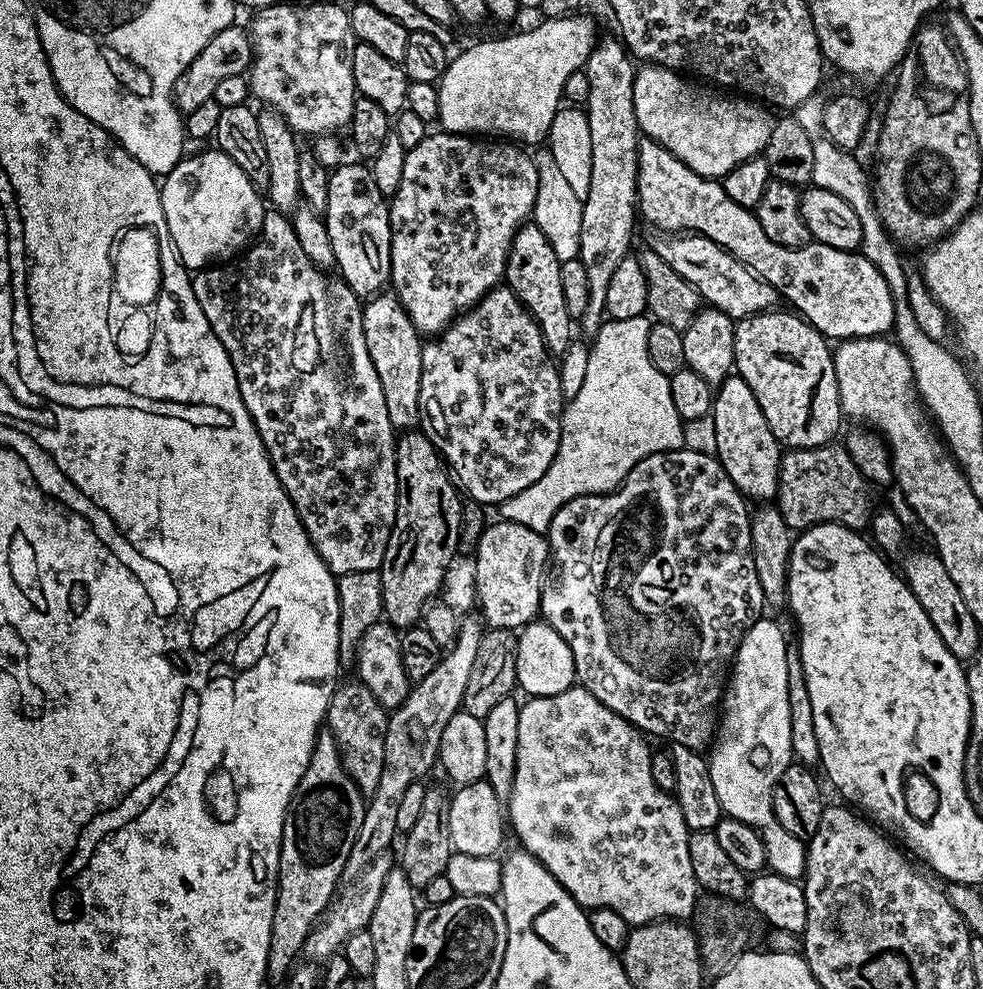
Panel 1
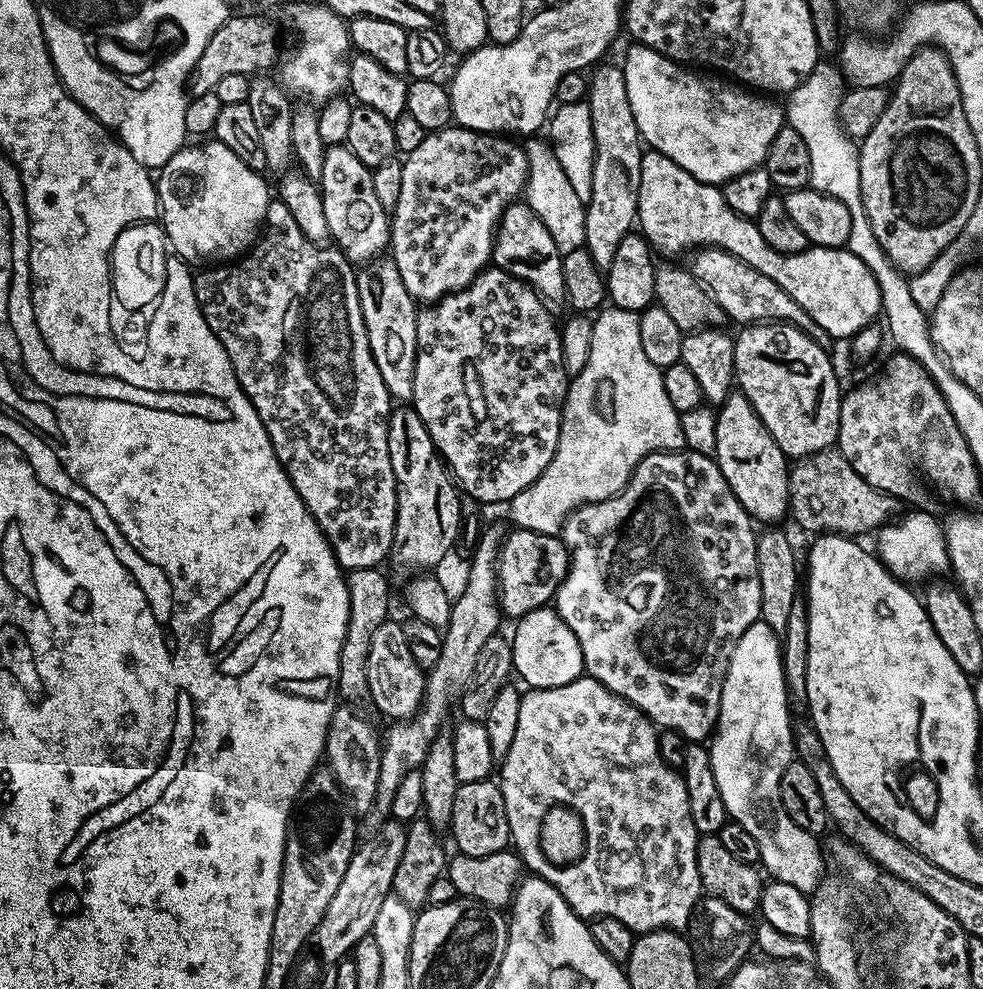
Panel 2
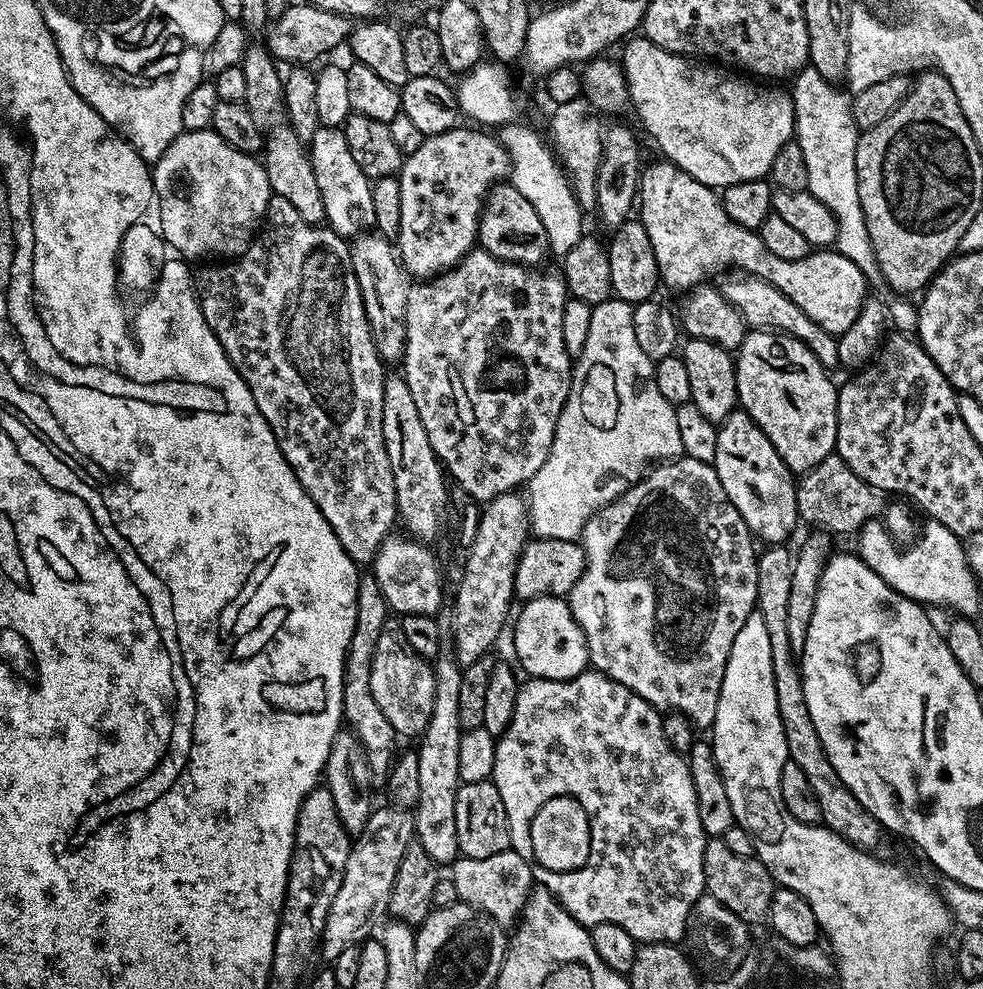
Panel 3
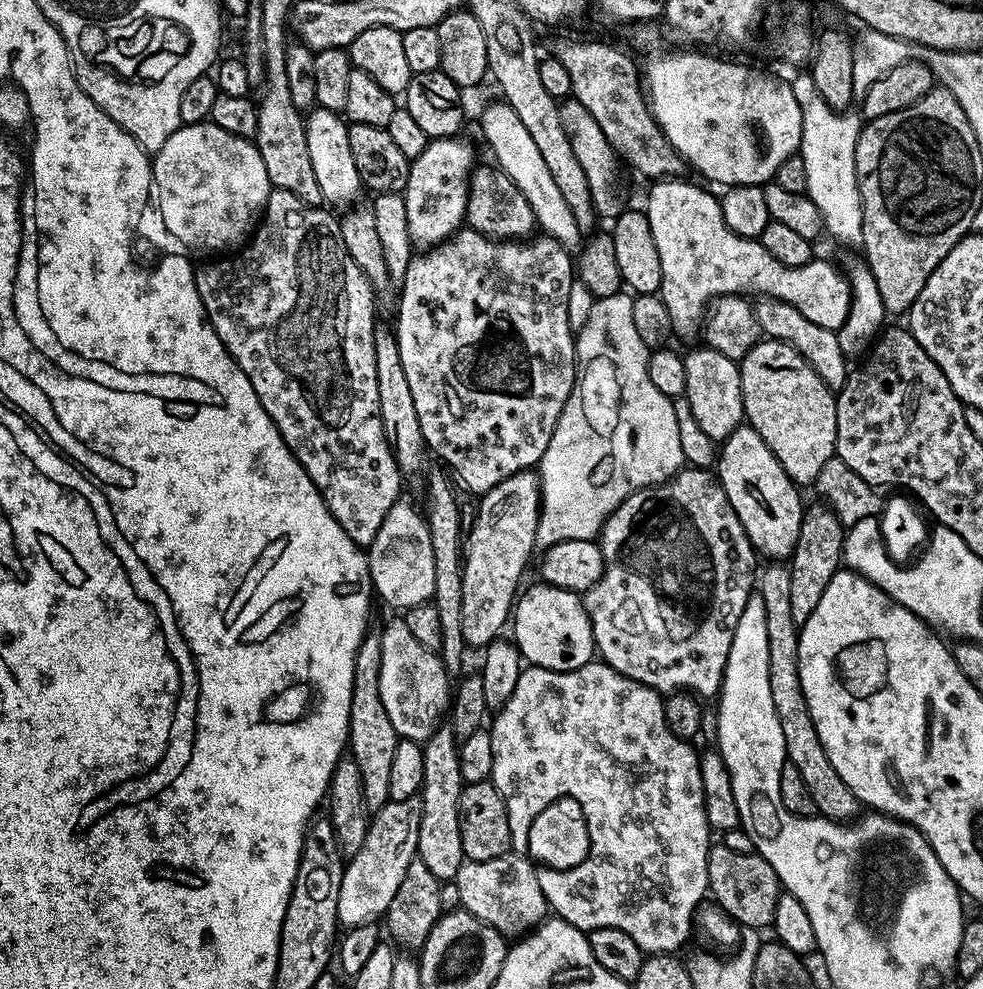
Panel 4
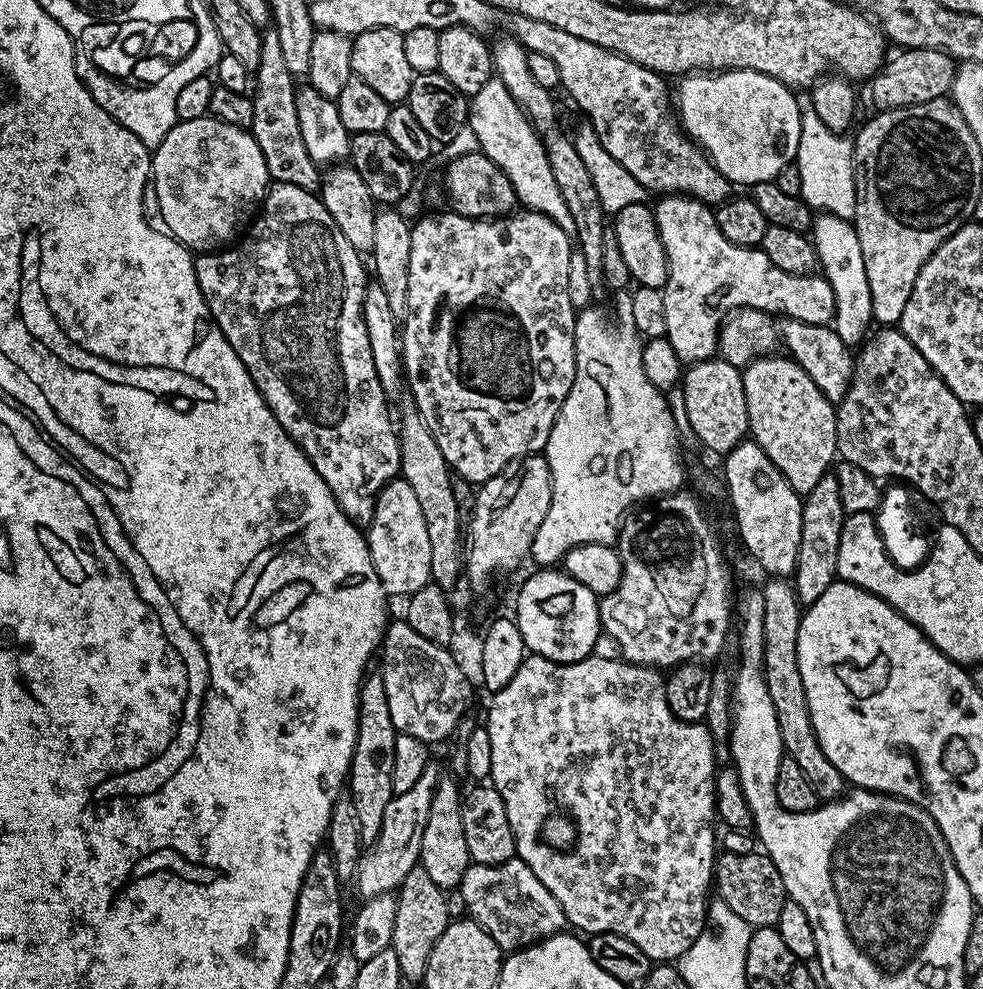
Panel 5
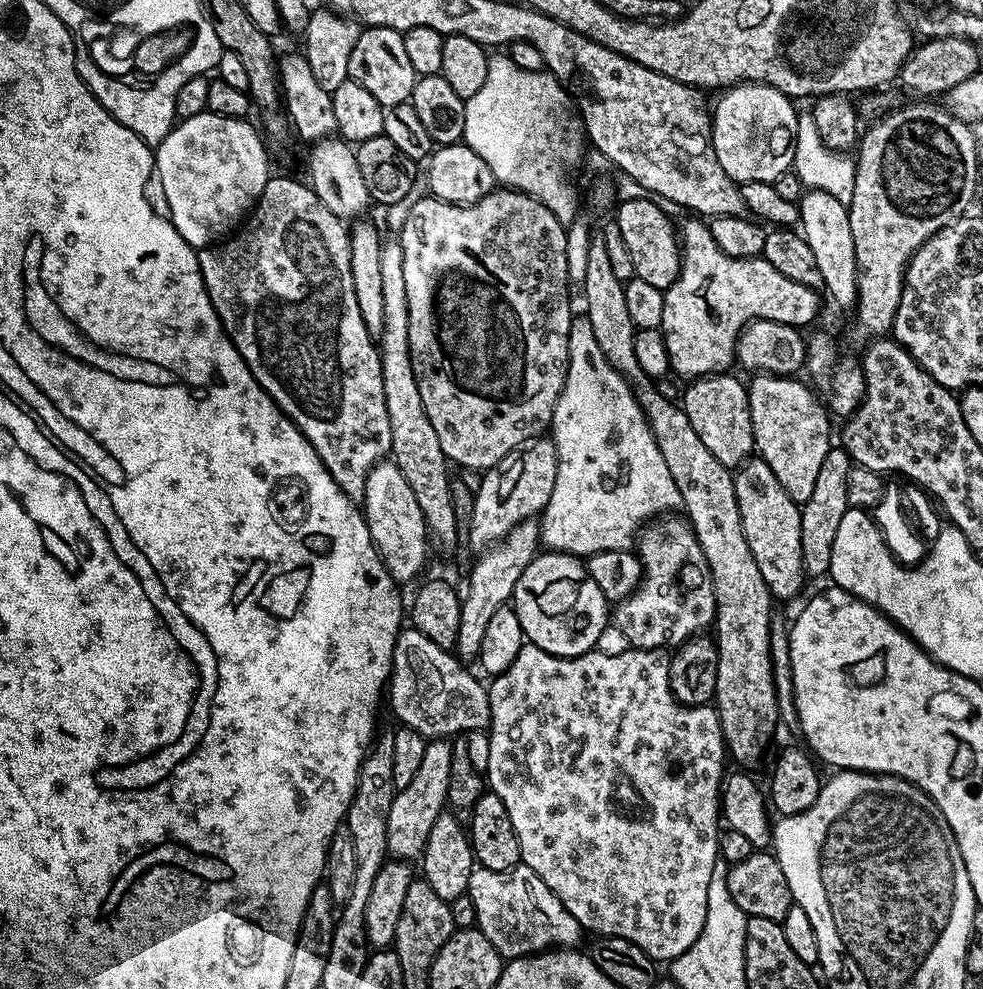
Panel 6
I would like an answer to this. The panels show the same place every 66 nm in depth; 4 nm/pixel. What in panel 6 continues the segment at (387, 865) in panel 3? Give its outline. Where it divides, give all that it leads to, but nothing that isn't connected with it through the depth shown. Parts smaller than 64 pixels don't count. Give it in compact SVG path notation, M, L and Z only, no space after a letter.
M431 739L426 742L421 765L409 786L399 789L391 803L387 823L387 848L391 857L412 860L423 853L426 838L434 822L445 811L450 784L450 763L453 758L452 745L447 739Z

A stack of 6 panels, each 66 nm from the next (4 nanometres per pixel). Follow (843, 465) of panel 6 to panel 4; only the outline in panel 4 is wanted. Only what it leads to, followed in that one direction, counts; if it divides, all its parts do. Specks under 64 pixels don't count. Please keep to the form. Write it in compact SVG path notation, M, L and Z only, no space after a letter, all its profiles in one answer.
M823 502L809 503L804 509L802 526L798 530L798 542L794 546L788 569L790 570L790 610L797 626L806 622L814 610L818 610L818 602L822 594L826 594L826 586L842 568L844 559L844 533L846 525Z

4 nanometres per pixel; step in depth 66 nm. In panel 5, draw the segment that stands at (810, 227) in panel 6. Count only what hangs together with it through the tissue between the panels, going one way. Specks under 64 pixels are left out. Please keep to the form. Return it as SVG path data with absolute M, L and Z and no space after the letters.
M820 214L813 219L810 239L816 248L819 271L830 282L830 290L834 290L836 312L830 326L838 334L838 338L842 338L842 342L849 346L863 345L874 321L870 282L866 282L866 262L862 262L862 246L858 242L856 229L847 220Z

